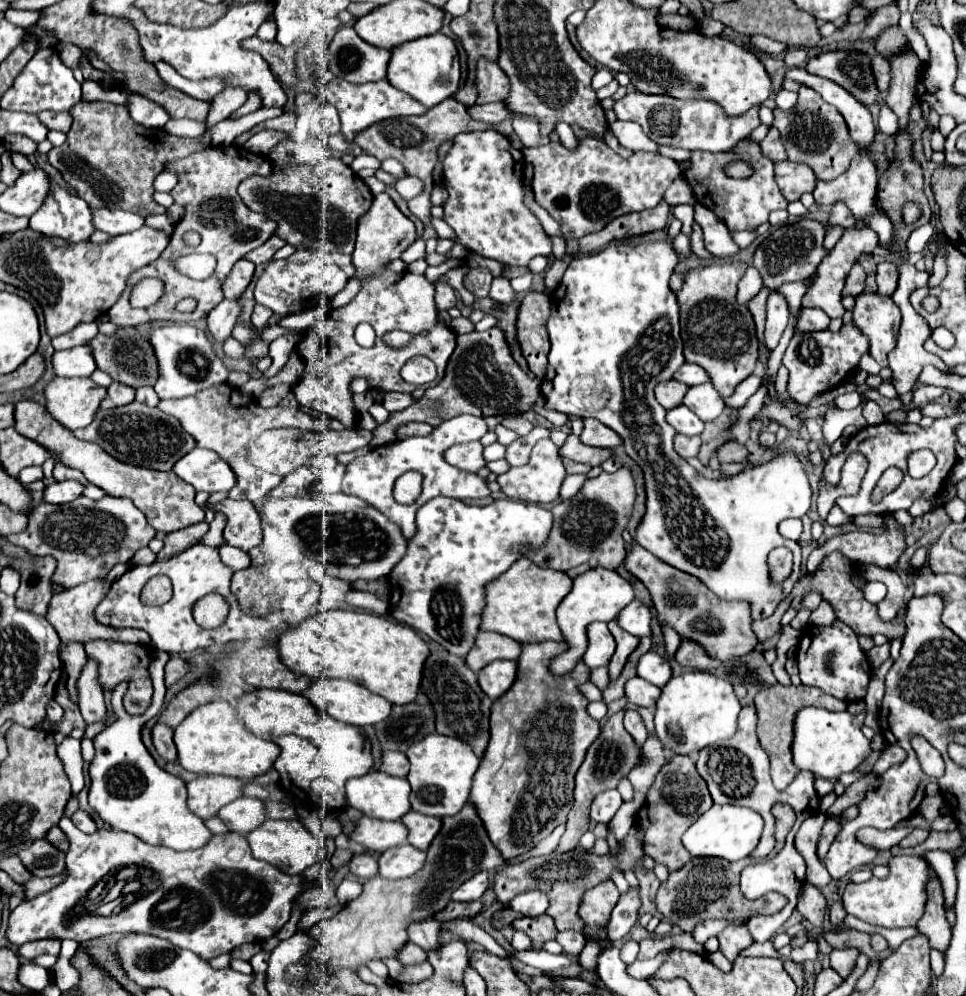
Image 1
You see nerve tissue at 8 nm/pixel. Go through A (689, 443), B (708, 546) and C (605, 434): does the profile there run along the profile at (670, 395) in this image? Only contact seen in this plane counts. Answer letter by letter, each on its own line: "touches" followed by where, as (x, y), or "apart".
A: apart
B: touches (655, 397)
C: apart

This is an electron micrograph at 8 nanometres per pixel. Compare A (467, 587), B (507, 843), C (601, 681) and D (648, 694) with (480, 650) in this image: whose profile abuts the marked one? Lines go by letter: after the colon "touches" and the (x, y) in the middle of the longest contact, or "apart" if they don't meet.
A: touches (473, 643)
B: touches (520, 651)
C: apart
D: apart

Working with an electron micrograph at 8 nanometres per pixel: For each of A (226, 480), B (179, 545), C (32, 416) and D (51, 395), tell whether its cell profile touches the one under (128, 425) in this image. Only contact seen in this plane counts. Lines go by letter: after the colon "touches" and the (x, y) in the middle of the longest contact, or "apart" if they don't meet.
A: touches (183, 455)
B: apart
C: touches (116, 458)
D: touches (89, 423)

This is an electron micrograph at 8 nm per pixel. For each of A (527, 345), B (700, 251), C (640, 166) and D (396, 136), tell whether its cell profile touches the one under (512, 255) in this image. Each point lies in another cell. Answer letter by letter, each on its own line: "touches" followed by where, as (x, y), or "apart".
A: apart
B: apart
C: touches (523, 156)
D: touches (472, 131)

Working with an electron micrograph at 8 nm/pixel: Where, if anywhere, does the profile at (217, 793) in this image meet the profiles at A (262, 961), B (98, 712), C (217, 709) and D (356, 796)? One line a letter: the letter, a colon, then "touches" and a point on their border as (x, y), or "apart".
A: apart
B: apart
C: touches (213, 774)
D: apart

